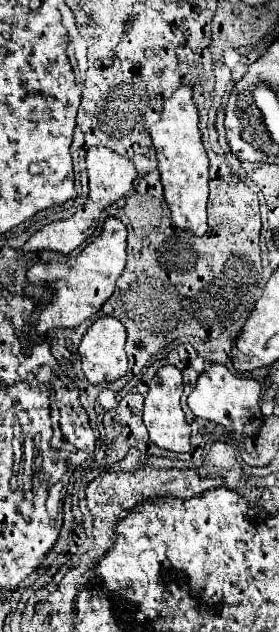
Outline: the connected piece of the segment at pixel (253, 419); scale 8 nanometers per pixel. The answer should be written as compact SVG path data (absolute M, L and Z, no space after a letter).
M217 364L199 376L195 390L187 398L187 404L195 416L211 420L215 424L223 424L225 428L251 438L259 432L259 428L263 424L259 396L261 396L261 386L257 380L245 378L245 376L235 376L235 374L231 374L231 370L227 366Z

